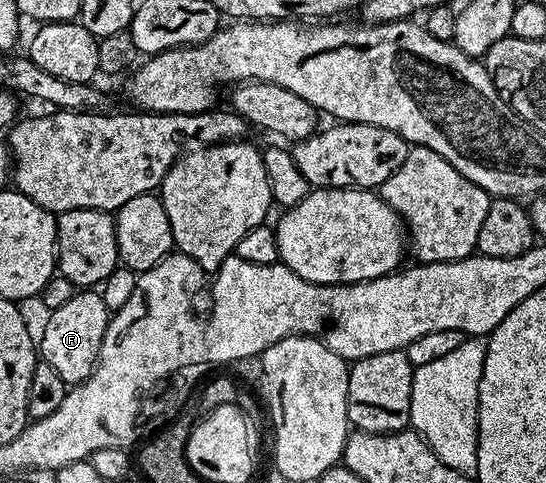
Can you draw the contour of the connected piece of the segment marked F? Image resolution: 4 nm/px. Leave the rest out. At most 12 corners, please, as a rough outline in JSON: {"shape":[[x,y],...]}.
{"shape":[[79,290],[45,316],[41,362],[68,385],[98,363],[111,314]]}

